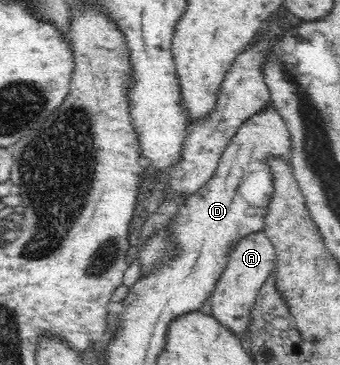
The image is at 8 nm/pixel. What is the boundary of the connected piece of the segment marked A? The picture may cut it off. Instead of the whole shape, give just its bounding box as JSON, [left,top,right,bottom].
[210,235,275,339]

